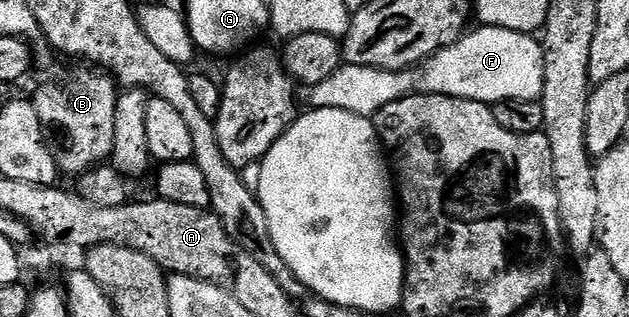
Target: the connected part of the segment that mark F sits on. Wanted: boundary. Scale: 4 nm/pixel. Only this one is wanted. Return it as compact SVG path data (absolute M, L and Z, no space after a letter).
M484 25L464 32L463 36L449 47L437 50L433 56L414 65L412 69L401 71L389 71L377 67L361 67L360 65L342 64L339 69L325 79L325 83L317 83L310 86L311 109L340 109L349 111L353 115L374 118L381 107L393 103L402 97L408 97L414 93L440 93L450 97L461 99L473 99L474 101L508 101L509 99L525 99L526 101L539 101L543 95L543 46L530 33L518 33L501 27Z

